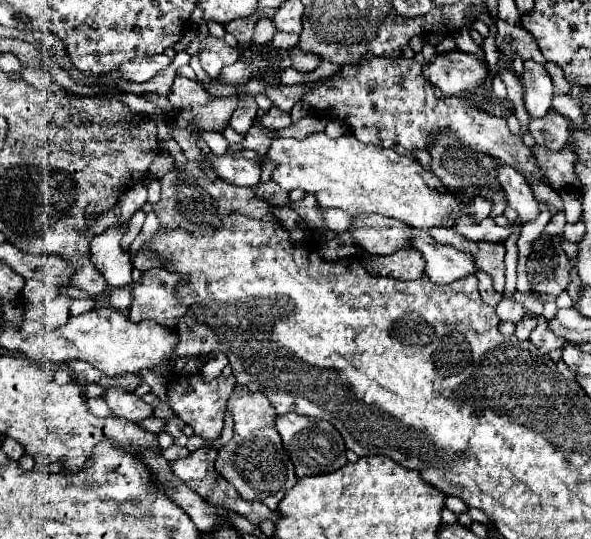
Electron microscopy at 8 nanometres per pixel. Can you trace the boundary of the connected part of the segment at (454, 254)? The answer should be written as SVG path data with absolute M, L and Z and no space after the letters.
M411 228L411 246L423 254L427 262L425 274L435 284L447 284L447 282L465 278L475 272L475 262L471 260L471 256L451 246L437 244L429 236L429 232L421 228Z

